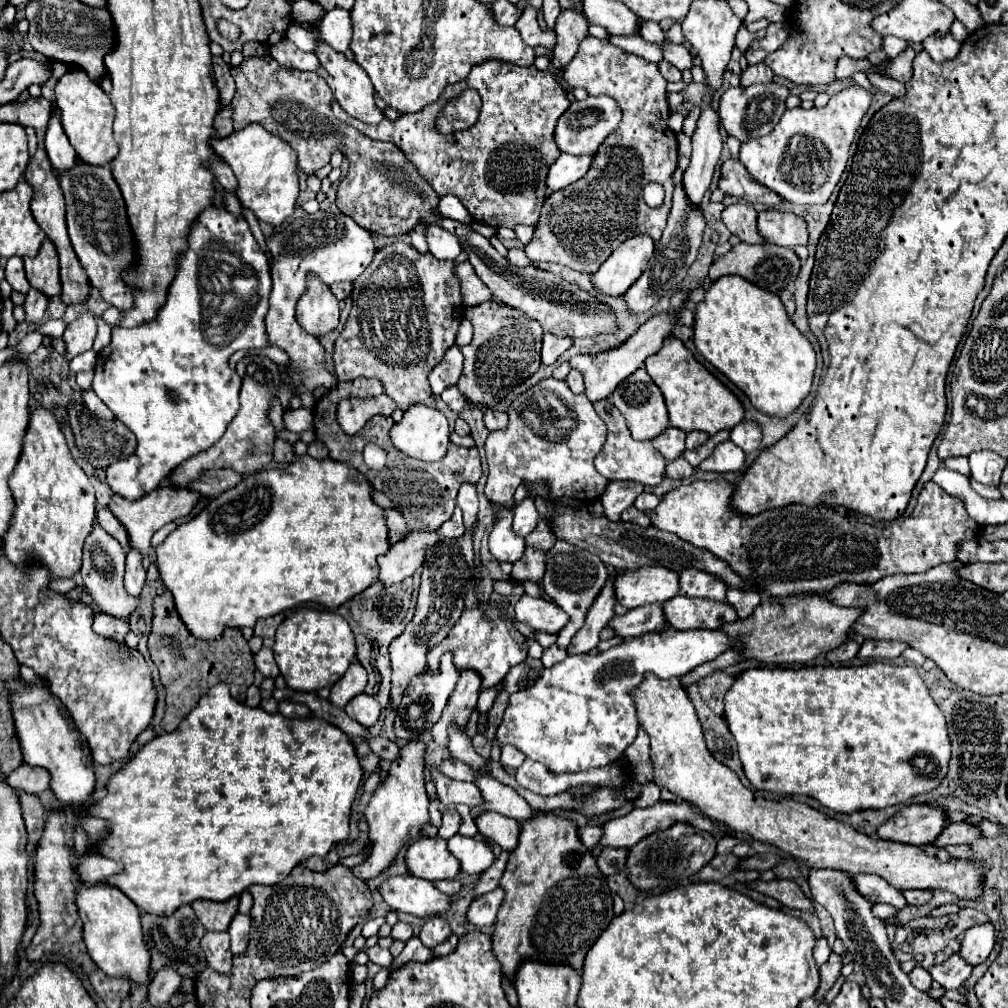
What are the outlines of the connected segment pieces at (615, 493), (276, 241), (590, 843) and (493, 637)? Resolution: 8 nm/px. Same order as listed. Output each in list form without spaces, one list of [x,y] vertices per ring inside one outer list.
[[[608,482],[606,490],[600,496],[600,502],[604,506],[604,516],[612,522],[618,522],[620,514],[628,510],[642,492],[644,486],[636,482]]]
[[[304,214],[300,218],[290,218],[284,226],[280,226],[268,240],[268,250],[274,256],[274,264],[270,270],[274,286],[270,294],[270,310],[266,316],[266,332],[270,336],[270,344],[282,348],[290,356],[290,362],[296,366],[296,370],[290,370],[294,388],[300,382],[304,382],[308,390],[314,390],[318,386],[332,388],[338,382],[322,366],[324,348],[316,336],[308,336],[308,332],[304,332],[304,328],[300,328],[300,324],[296,322],[296,302],[306,292],[306,272],[314,272],[326,286],[344,280],[354,282],[368,268],[376,254],[372,232],[358,226],[346,214]]]
[[[584,826],[580,828],[580,840],[584,842],[586,848],[596,848],[600,844],[600,836],[602,836],[602,828],[600,826]]]
[[[480,602],[472,610],[464,610],[460,620],[452,626],[452,632],[428,652],[428,666],[436,668],[440,656],[444,652],[454,654],[454,664],[458,668],[474,668],[482,676],[482,688],[496,686],[508,674],[508,668],[520,664],[520,660],[528,658],[528,644],[524,636],[514,628],[512,618],[500,604]]]

